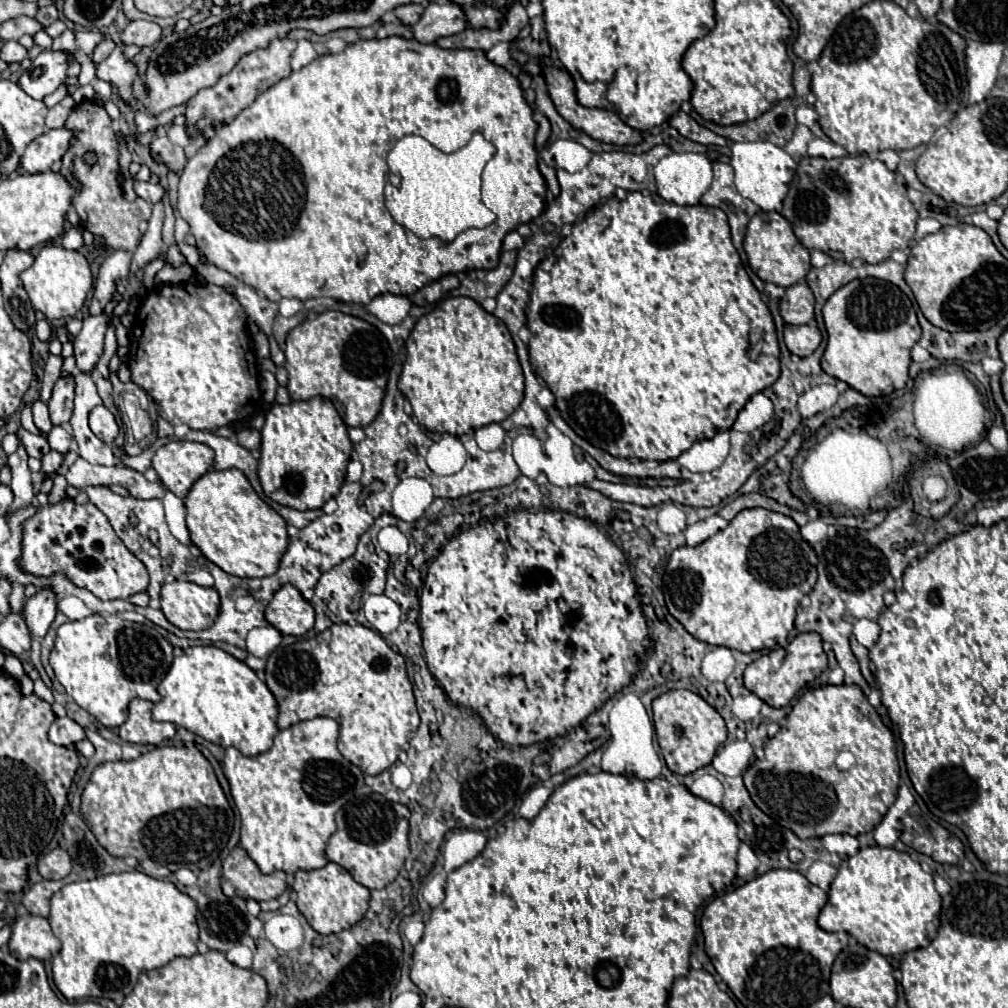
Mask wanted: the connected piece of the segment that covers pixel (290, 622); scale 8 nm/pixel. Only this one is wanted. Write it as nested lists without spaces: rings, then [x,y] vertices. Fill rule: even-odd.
[[[287,583],[267,605],[265,619],[283,635],[305,635],[315,623],[315,609],[293,585]]]

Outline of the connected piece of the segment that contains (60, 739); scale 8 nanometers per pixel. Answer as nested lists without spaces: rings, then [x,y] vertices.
[[[57,717],[49,727],[49,739],[57,745],[73,747],[77,741],[85,739],[85,731],[79,723],[69,717]]]

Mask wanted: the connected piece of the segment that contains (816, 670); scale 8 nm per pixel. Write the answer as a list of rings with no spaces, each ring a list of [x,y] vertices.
[[[809,631],[809,633],[799,633],[785,649],[773,649],[759,659],[755,659],[747,669],[745,669],[745,687],[773,707],[785,707],[793,695],[811,683],[815,677],[819,677],[827,669],[827,655],[823,651],[823,641],[819,633]]]

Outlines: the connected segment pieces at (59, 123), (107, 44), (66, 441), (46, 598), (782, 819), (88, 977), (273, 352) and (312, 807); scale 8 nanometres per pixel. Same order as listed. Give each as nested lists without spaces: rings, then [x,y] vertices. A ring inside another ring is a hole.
[[[65,97],[65,99],[63,99],[63,101],[59,101],[55,107],[51,107],[51,109],[49,109],[47,119],[45,119],[45,125],[47,125],[49,129],[63,127],[63,125],[65,125],[65,121],[67,121],[67,117],[71,115],[73,107],[75,107],[75,101],[73,101],[71,97]]]
[[[107,37],[103,43],[99,43],[97,47],[95,47],[95,51],[93,51],[93,61],[95,61],[95,65],[99,65],[101,61],[105,61],[107,57],[109,57],[109,53],[113,51],[113,47],[115,47],[115,43]]]
[[[61,425],[61,427],[53,427],[53,429],[51,429],[51,433],[49,433],[47,441],[49,441],[51,449],[59,451],[61,455],[67,455],[67,451],[71,449],[73,437],[71,437],[71,433]]]
[[[51,587],[39,589],[25,603],[25,621],[35,637],[43,637],[57,615],[57,597]]]
[[[823,685],[809,689],[797,699],[779,733],[765,745],[763,759],[755,759],[743,773],[743,781],[753,803],[781,827],[791,829],[799,839],[823,837],[829,833],[869,833],[895,803],[899,789],[900,767],[895,737],[869,705],[861,687]]]
[[[135,869],[63,885],[51,897],[49,915],[51,929],[63,945],[61,951],[53,957],[53,981],[69,1001],[85,997],[107,997],[121,1005],[123,999],[135,989],[141,973],[159,969],[175,957],[191,957],[197,953],[199,927],[195,915],[197,905],[189,895],[181,893],[169,881],[149,877]]]
[[[271,335],[268,337],[269,347],[270,347],[270,358],[277,365],[281,366],[285,363],[285,355],[281,350],[279,345],[277,344],[275,338]]]
[[[315,717],[283,729],[275,735],[275,743],[267,753],[253,757],[243,755],[235,747],[225,749],[223,773],[231,785],[231,797],[241,813],[241,847],[251,855],[263,873],[325,867],[325,845],[335,833],[335,813],[347,803],[347,795],[365,795],[361,769],[347,761],[337,749],[339,725],[331,717]]]

